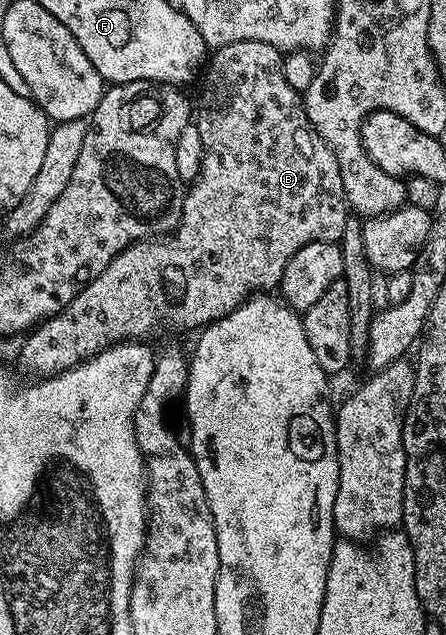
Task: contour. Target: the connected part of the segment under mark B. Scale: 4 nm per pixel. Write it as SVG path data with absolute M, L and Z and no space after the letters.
M238 41L221 45L210 54L205 65L207 78L203 81L203 98L197 101L197 124L201 133L201 142L205 147L203 165L200 167L198 180L186 190L179 225L173 230L173 235L164 236L162 239L139 241L125 251L121 251L115 256L113 263L109 263L109 267L105 267L105 271L101 271L101 275L97 275L97 279L93 279L88 285L85 285L83 290L60 313L54 313L47 320L40 321L26 334L27 342L21 345L21 353L23 349L23 361L35 372L35 375L44 378L56 373L64 373L74 365L81 365L90 357L96 357L108 345L142 342L159 324L172 325L175 329L202 330L211 322L220 321L225 315L229 315L248 297L278 290L279 280L285 275L285 267L289 267L289 259L293 259L293 255L297 255L297 251L301 247L314 241L337 243L341 240L349 216L347 196L341 179L341 167L337 165L335 152L308 119L307 106L300 90L295 89L289 83L289 79L285 79L283 59L284 54L280 49L269 43L257 43L256 41Z

